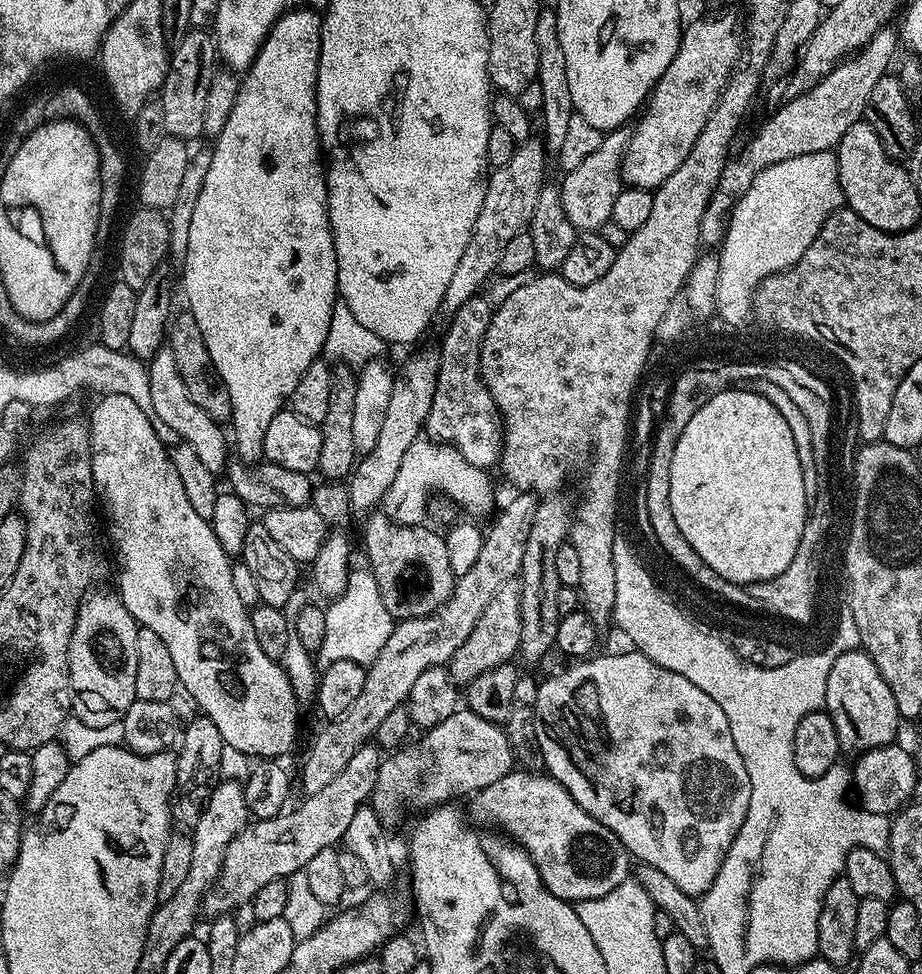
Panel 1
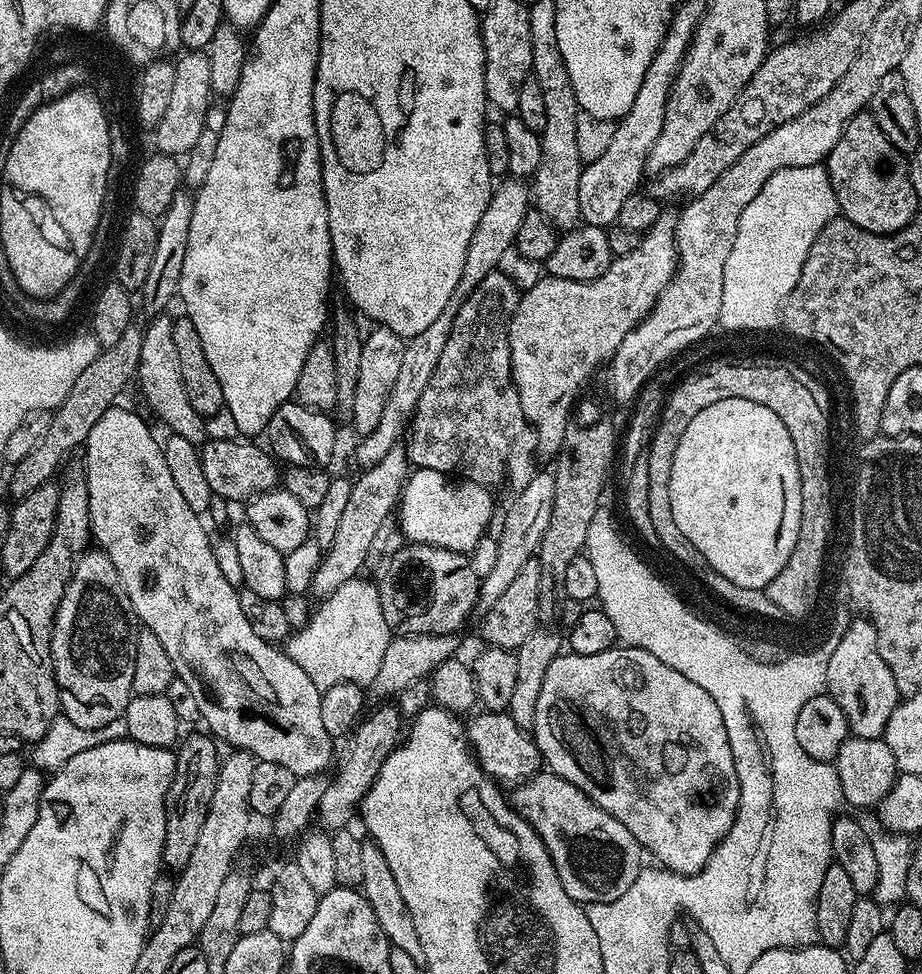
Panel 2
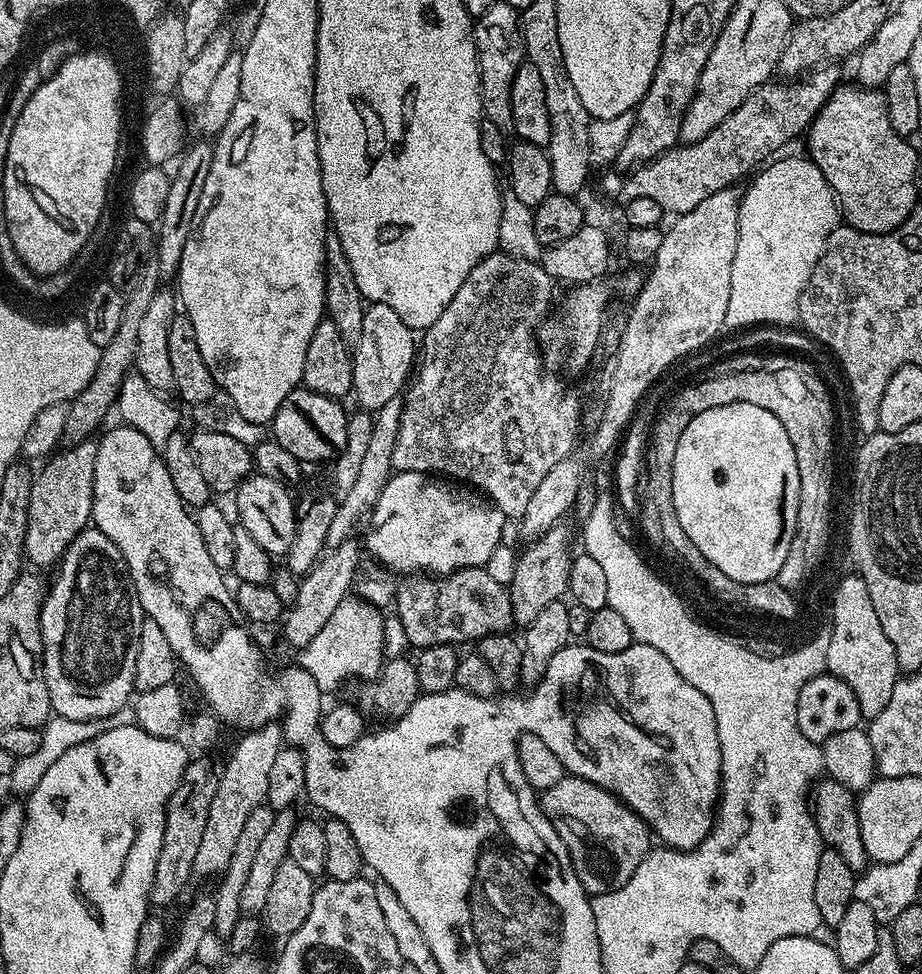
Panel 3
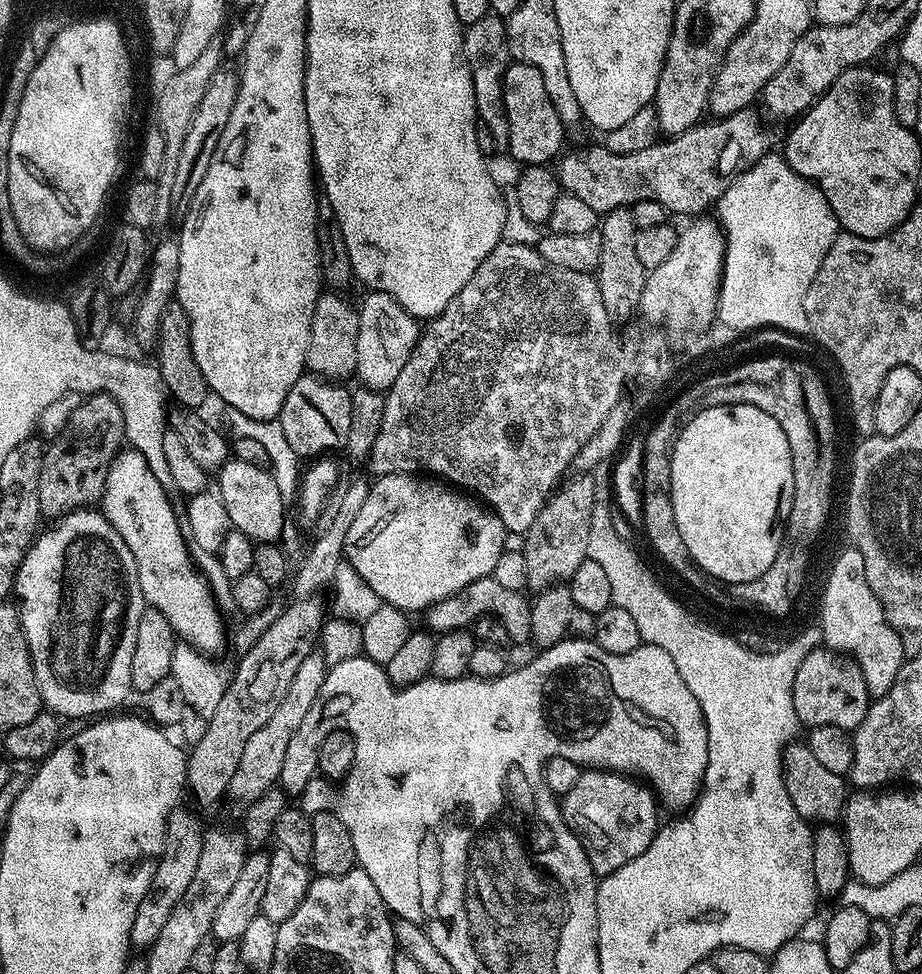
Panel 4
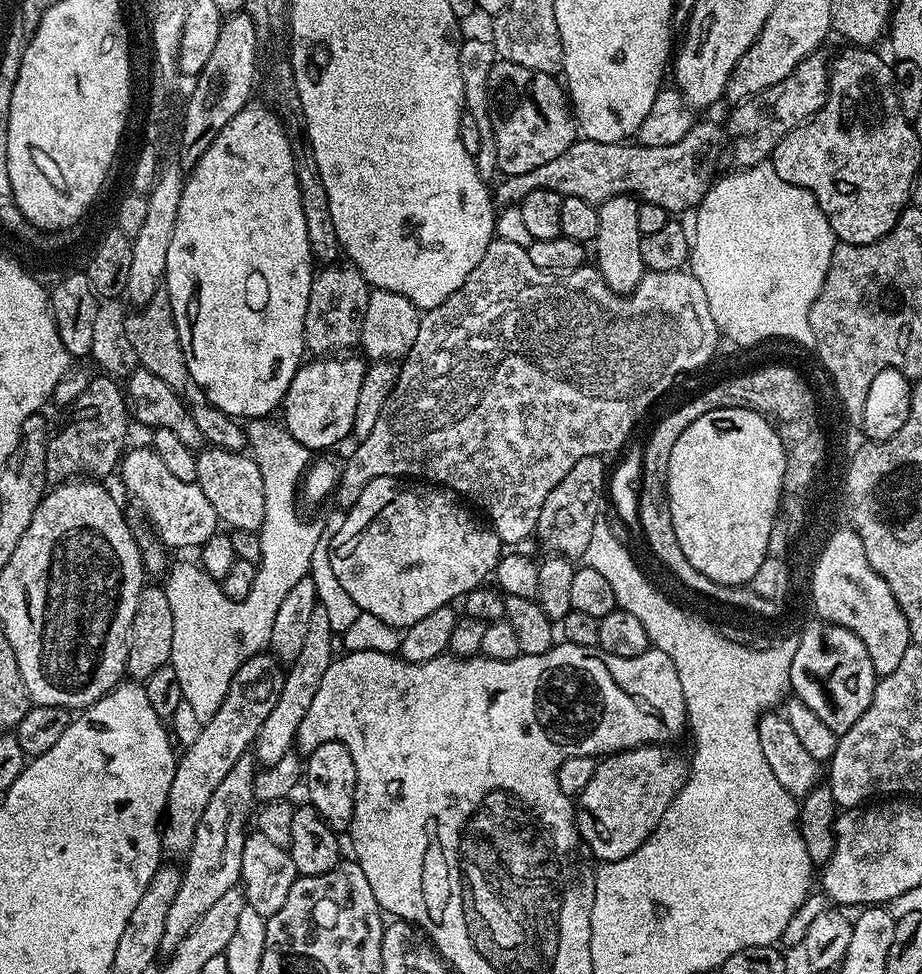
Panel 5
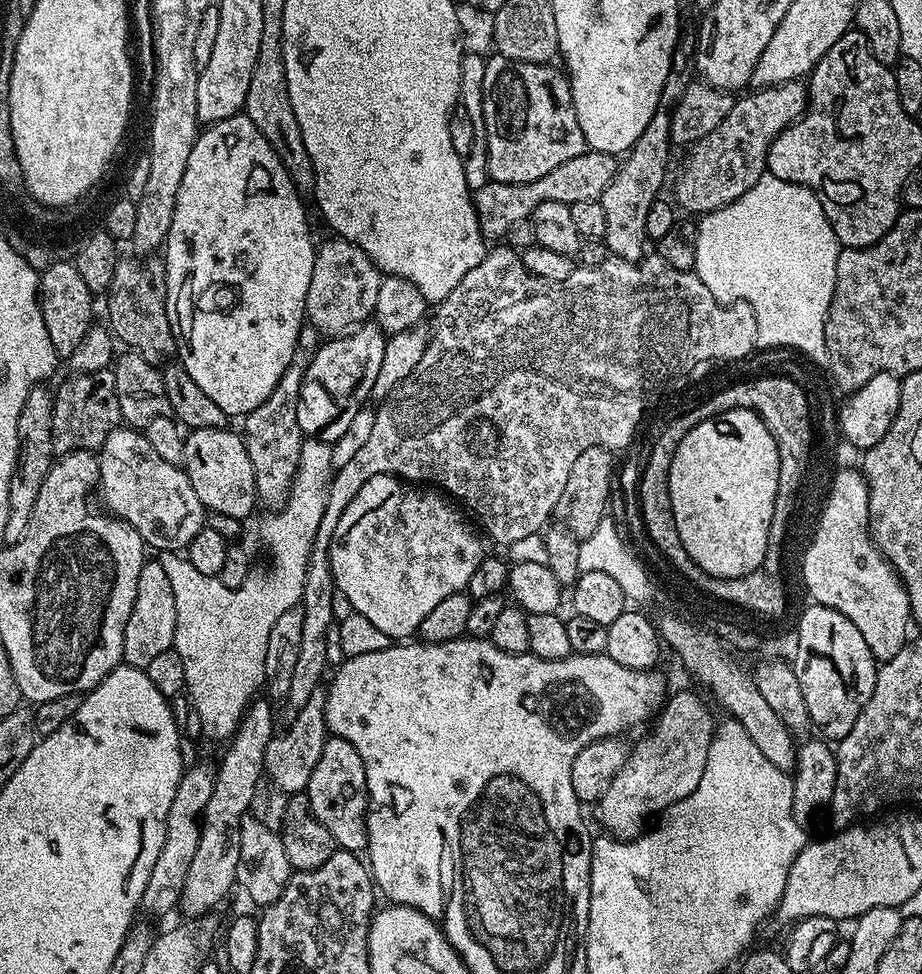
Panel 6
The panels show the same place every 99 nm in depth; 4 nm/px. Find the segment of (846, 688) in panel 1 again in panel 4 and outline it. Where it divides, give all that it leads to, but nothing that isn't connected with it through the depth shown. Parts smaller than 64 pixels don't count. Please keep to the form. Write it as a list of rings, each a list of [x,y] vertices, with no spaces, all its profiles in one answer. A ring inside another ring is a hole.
[[[848,546],[836,552],[828,570],[828,580],[822,584],[824,593],[820,596],[819,635],[823,643],[833,652],[843,652],[845,656],[851,656],[858,662],[862,670],[862,678],[866,678],[866,690],[869,697],[879,698],[887,694],[890,686],[894,686],[894,678],[898,678],[898,670],[902,670],[906,659],[906,653],[902,646],[902,638],[886,622],[886,614],[870,586],[866,582],[862,554],[858,550]]]

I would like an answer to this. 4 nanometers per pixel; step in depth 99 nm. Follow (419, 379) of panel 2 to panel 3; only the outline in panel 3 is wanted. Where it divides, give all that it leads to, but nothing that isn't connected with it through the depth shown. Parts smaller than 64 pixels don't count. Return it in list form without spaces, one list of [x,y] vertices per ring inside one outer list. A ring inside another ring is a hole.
[[[396,397],[386,402],[375,416],[373,433],[370,434],[369,445],[366,446],[365,457],[357,473],[357,479],[353,483],[353,489],[348,494],[341,496],[337,506],[336,514],[332,518],[326,545],[329,549],[337,548],[342,542],[353,537],[353,530],[357,526],[360,518],[369,515],[373,505],[380,497],[385,482],[392,475],[394,443],[397,442],[398,430],[401,429],[401,410],[403,408],[403,399]]]

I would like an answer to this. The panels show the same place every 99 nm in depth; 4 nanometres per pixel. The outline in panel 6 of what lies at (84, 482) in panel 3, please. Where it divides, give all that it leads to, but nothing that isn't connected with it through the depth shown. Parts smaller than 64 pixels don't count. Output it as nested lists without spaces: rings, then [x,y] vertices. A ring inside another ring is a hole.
[[[111,367],[98,369],[96,372],[83,372],[79,374],[69,375],[69,380],[64,380],[60,384],[60,389],[57,387],[54,392],[54,414],[52,415],[52,450],[56,454],[65,454],[68,452],[78,451],[80,449],[98,450],[106,442],[106,438],[114,429],[121,427],[122,421],[120,418],[120,407],[118,406],[118,394],[116,393],[116,373]]]

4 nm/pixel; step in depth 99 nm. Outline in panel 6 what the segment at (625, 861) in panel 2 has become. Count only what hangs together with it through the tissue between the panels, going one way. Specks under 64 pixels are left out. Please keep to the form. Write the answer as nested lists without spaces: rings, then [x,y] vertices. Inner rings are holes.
[[[676,692],[673,696],[671,693],[665,699],[664,706],[655,720],[656,725],[636,745],[631,745],[627,762],[622,766],[622,770],[618,770],[618,774],[614,774],[610,786],[606,786],[598,802],[601,822],[618,840],[635,840],[645,831],[649,823],[648,816],[654,815],[655,812],[667,813],[670,806],[694,794],[694,790],[698,790],[698,778],[702,778],[702,770],[706,770],[706,754],[710,750],[714,735],[714,719],[712,720],[711,714],[704,709],[703,702],[694,693]]]

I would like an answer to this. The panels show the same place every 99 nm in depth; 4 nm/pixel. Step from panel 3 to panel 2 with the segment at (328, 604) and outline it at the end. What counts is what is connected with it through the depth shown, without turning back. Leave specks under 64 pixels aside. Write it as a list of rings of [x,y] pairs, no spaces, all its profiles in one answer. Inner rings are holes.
[[[397,446],[383,455],[382,460],[377,464],[365,467],[361,471],[360,477],[355,477],[350,499],[346,502],[346,510],[342,510],[342,519],[338,525],[338,530],[334,530],[334,542],[327,545],[323,551],[320,565],[314,574],[311,595],[316,598],[325,598],[334,594],[344,582],[359,577],[365,565],[367,565],[367,555],[369,547],[374,538],[377,537],[378,530],[384,524],[389,523],[394,509],[400,500],[400,491],[404,488],[404,481],[410,475],[410,461],[407,451],[403,447]]]

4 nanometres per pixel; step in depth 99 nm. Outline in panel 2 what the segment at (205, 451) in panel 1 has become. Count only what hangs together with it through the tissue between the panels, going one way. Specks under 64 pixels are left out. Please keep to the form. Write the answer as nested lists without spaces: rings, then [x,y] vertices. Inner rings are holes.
[[[161,314],[151,317],[148,326],[143,329],[141,358],[138,359],[135,379],[140,382],[140,392],[148,403],[148,408],[165,424],[173,436],[186,438],[186,442],[194,442],[200,446],[205,443],[205,417],[190,406],[184,393],[182,370],[178,366],[178,354],[174,347],[174,319],[171,315]]]

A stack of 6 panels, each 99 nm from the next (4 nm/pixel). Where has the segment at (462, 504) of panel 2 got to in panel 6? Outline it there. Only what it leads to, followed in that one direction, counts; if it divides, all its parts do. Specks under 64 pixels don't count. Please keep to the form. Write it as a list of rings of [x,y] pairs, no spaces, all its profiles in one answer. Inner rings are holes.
[[[372,476],[362,490],[354,494],[342,518],[338,518],[328,551],[336,591],[349,600],[355,615],[370,618],[370,622],[374,622],[374,626],[378,626],[378,630],[393,642],[415,637],[420,631],[422,618],[426,618],[442,598],[465,591],[470,574],[478,570],[478,562],[486,555],[486,549],[472,533],[471,526],[447,502],[439,491],[431,487],[417,486],[398,476]]]

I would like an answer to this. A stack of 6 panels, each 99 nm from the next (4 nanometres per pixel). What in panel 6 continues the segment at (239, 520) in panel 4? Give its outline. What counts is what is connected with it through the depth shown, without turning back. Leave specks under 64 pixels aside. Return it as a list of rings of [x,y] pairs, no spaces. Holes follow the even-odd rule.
[[[193,428],[184,438],[184,473],[190,478],[190,486],[194,486],[194,494],[204,503],[208,512],[230,514],[230,518],[247,521],[247,516],[258,508],[256,487],[254,486],[254,466],[250,466],[250,454],[244,445],[244,436],[239,431],[228,432],[222,428]]]

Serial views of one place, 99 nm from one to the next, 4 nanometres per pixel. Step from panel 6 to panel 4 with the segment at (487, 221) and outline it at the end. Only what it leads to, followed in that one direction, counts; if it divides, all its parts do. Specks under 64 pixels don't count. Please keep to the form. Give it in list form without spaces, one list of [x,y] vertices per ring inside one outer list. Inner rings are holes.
[[[752,110],[712,123],[716,124],[695,124],[682,134],[661,139],[634,154],[614,154],[603,146],[576,153],[565,151],[554,168],[556,179],[565,193],[582,198],[598,214],[627,208],[639,200],[653,200],[663,206],[665,213],[677,212],[687,218],[707,213],[704,211],[719,201],[733,178],[769,155],[772,144]]]

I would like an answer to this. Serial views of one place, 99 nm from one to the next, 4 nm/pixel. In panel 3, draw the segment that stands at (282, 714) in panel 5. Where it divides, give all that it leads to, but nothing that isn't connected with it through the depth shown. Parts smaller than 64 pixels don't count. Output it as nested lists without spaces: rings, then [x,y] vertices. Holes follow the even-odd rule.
[[[279,723],[261,724],[243,733],[244,736],[232,748],[228,761],[224,764],[224,772],[219,773],[218,790],[214,790],[214,802],[210,802],[210,814],[206,814],[206,831],[202,834],[202,842],[198,845],[198,855],[194,857],[193,877],[219,877],[230,866],[230,857],[242,829],[246,827],[246,818],[250,818],[250,810],[267,801],[266,785],[270,782],[270,769],[274,766],[274,758],[278,758],[282,747],[282,728]]]

